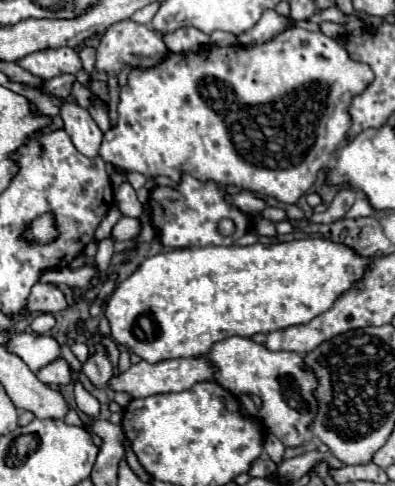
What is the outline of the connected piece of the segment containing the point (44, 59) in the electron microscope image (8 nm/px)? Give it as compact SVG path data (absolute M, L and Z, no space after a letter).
M60 47L60 49L44 49L40 53L30 53L16 61L20 67L30 71L32 75L40 77L42 81L64 75L64 73L78 73L82 69L82 61L74 49Z

